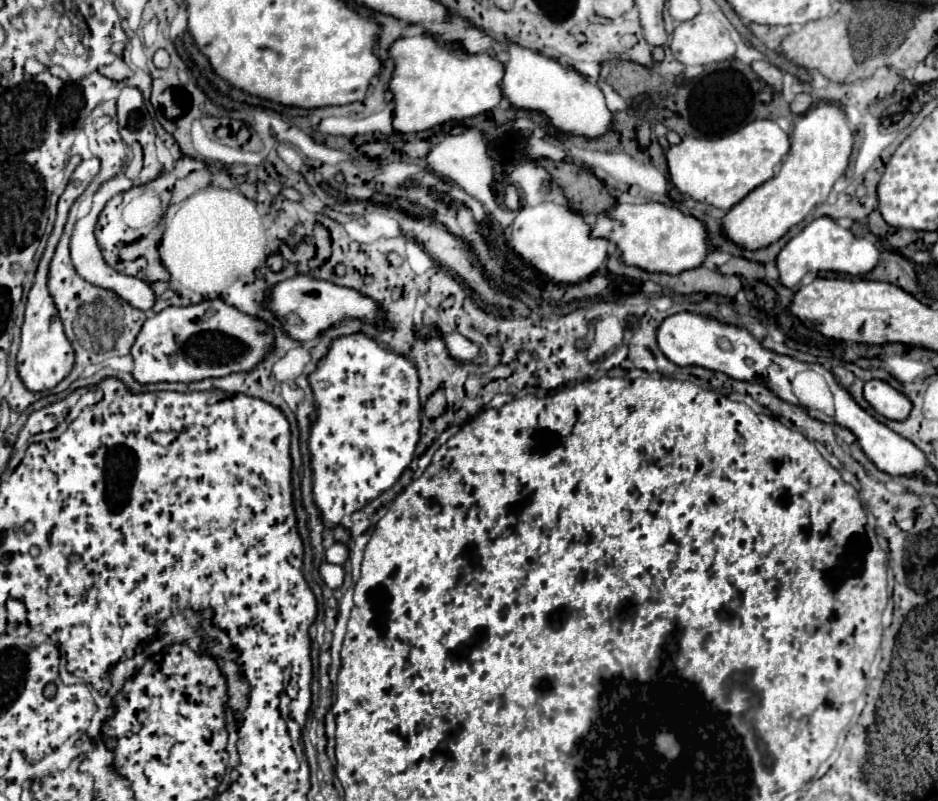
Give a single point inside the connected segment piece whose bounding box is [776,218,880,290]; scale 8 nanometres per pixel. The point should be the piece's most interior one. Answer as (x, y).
(823, 246)

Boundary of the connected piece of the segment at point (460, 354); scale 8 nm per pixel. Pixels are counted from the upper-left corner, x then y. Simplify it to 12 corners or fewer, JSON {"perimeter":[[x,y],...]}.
{"perimeter":[[444,334],[450,356],[472,360],[476,344],[460,334]]}

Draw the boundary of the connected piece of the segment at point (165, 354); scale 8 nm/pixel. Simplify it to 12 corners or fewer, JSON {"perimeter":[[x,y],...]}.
{"perimeter":[[222,300],[148,316],[132,344],[140,384],[252,370],[262,320]]}

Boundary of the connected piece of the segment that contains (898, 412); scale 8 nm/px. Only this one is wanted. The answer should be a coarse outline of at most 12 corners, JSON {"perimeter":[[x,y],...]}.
{"perimeter":[[884,380],[864,384],[864,398],[888,420],[904,420],[912,402]]}

